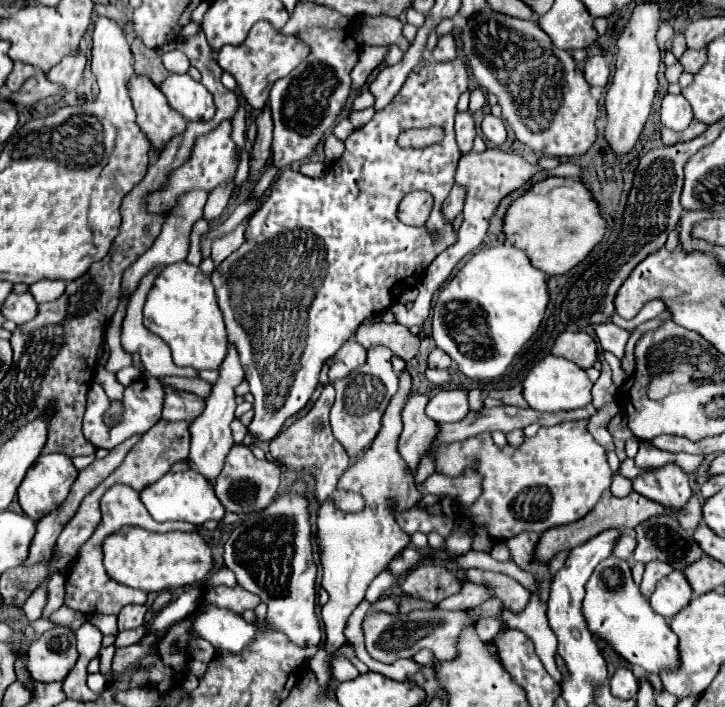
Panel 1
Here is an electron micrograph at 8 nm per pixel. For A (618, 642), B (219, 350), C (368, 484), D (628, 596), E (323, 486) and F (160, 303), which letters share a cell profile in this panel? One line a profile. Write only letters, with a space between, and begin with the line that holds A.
A D
B F
C
E

